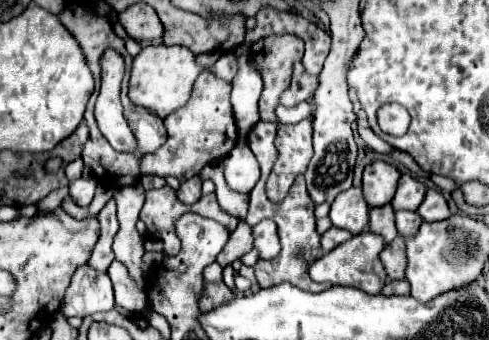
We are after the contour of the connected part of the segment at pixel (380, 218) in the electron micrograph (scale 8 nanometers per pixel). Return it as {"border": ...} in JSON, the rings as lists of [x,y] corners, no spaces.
{"border":[[[385,204],[381,208],[371,208],[369,212],[369,230],[373,234],[379,234],[385,238],[385,244],[389,244],[399,232],[395,228],[395,210],[391,204]]]}

